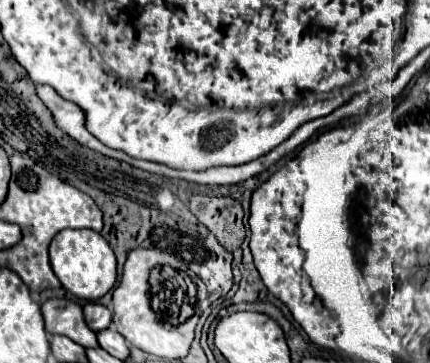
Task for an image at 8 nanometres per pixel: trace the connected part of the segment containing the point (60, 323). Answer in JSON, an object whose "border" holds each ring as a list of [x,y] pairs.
{"border":[[[49,299],[41,305],[41,311],[45,317],[47,333],[65,335],[83,347],[97,345],[95,333],[87,327],[79,303],[69,299]]]}

